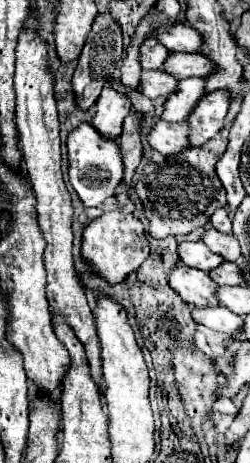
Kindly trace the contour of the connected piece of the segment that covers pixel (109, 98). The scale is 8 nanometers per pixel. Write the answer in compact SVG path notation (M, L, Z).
M104 87L98 101L96 101L96 115L92 119L92 125L104 135L118 139L122 133L124 117L130 113L132 103L126 95L118 93L112 87Z

